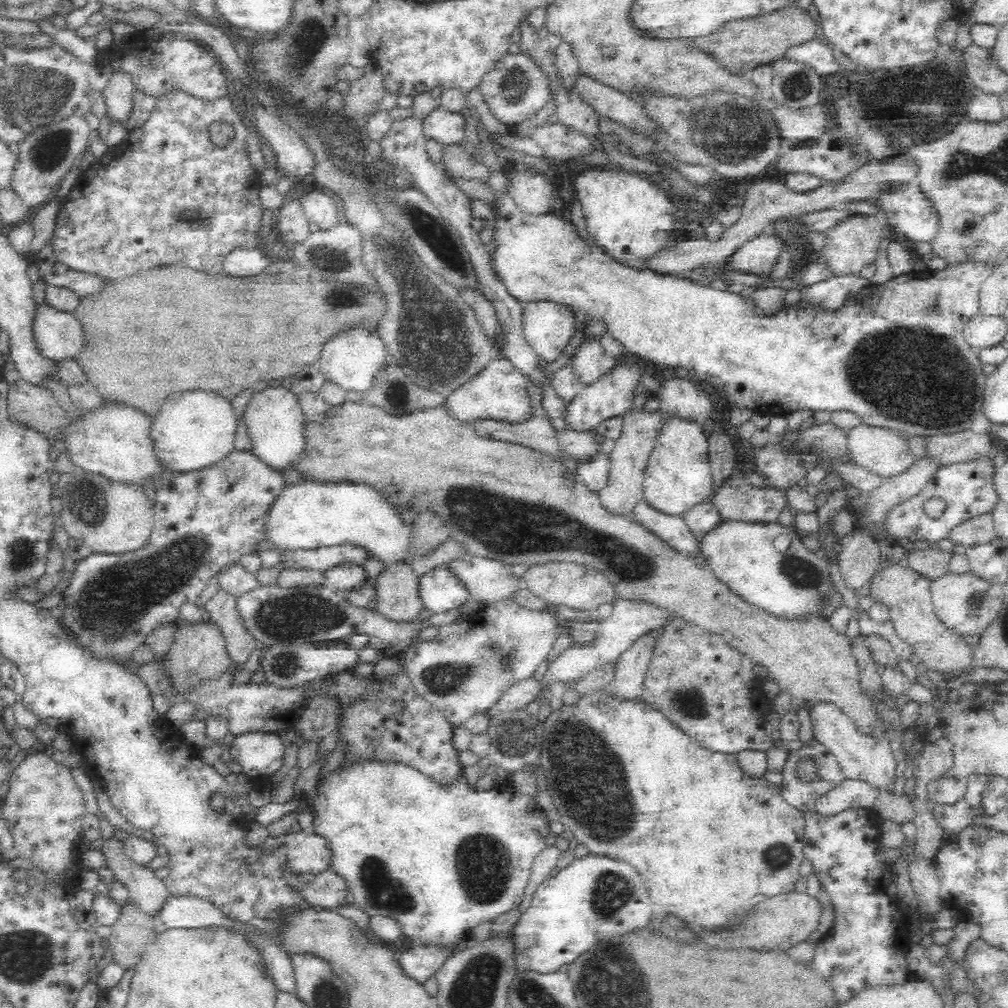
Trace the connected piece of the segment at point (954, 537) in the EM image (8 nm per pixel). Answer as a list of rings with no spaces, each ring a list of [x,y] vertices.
[[[983,512],[972,518],[966,518],[950,529],[947,539],[964,547],[973,547],[980,544],[988,544],[996,540],[996,525],[991,512]]]

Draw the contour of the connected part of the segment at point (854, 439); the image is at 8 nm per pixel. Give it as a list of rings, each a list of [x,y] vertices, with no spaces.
[[[863,423],[848,430],[848,435],[850,435],[848,447],[852,451],[854,463],[866,468],[870,473],[883,480],[908,473],[917,464],[902,433]]]

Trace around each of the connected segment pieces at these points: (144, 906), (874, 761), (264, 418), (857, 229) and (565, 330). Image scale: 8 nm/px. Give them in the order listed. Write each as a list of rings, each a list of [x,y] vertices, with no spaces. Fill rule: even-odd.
[[[116,837],[107,840],[102,846],[102,851],[106,851],[110,859],[110,869],[113,870],[115,879],[128,887],[129,902],[152,918],[158,916],[172,898],[168,885],[158,879],[152,870],[146,870],[131,862],[121,851]]]
[[[807,702],[812,721],[815,725],[814,735],[837,758],[837,762],[846,771],[846,778],[861,778],[882,790],[884,786],[893,789],[896,763],[890,749],[890,739],[883,736],[877,739],[862,733],[834,702]]]
[[[266,386],[254,392],[244,413],[244,424],[247,426],[250,440],[254,445],[251,453],[274,470],[288,467],[287,463],[302,452],[303,418],[303,410],[298,404],[296,393],[290,388]]]
[[[862,216],[828,230],[824,246],[818,250],[820,257],[818,262],[829,272],[830,277],[860,273],[863,267],[874,262],[876,258],[876,248],[880,242],[881,230],[882,226],[873,216]]]
[[[549,300],[524,301],[522,331],[528,346],[533,348],[540,360],[557,357],[566,346],[574,328],[575,315],[570,307]]]

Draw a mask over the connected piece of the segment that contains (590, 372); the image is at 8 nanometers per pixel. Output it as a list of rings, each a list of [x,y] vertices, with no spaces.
[[[588,338],[588,342],[578,350],[571,367],[579,381],[586,387],[600,382],[606,374],[618,368],[618,362],[604,354],[599,339]]]

